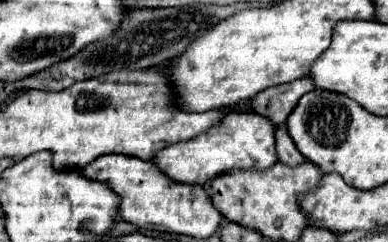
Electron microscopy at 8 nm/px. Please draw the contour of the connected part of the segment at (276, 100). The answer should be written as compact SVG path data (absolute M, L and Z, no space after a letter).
M303 77L293 83L283 83L267 91L261 91L259 95L255 95L255 99L251 99L249 105L251 105L251 111L255 111L257 115L271 119L271 123L275 125L281 125L285 123L285 119L301 99L301 95L305 95L311 89L313 89L311 79Z

